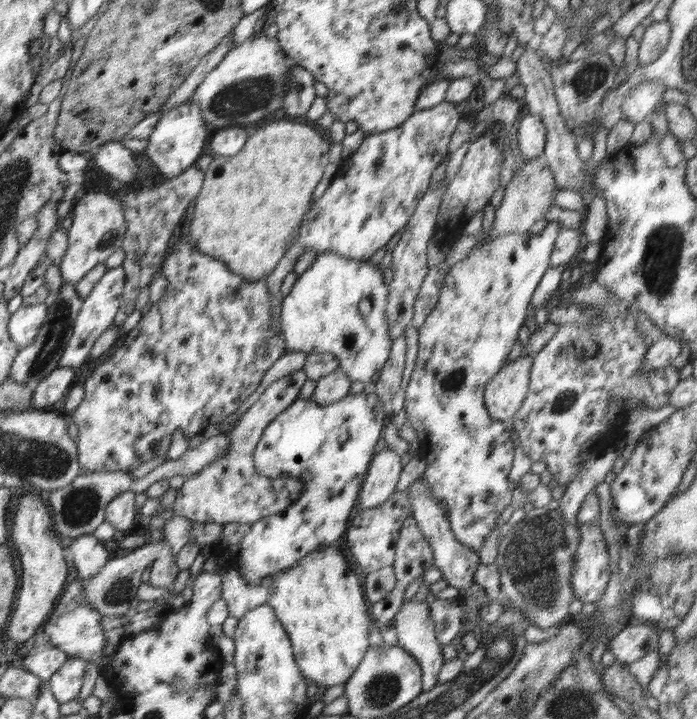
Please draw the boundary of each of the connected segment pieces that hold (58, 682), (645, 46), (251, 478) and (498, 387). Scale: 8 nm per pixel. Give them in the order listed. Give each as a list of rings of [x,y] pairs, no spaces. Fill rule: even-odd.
[[[71,657],[45,680],[57,701],[65,703],[77,698],[81,691],[87,661]]]
[[[664,20],[654,22],[646,28],[644,37],[640,40],[640,50],[638,50],[638,66],[646,67],[654,62],[668,45],[670,40],[670,24]]]
[[[303,370],[296,371],[272,382],[264,391],[264,394],[258,399],[236,423],[236,426],[229,436],[229,448],[225,454],[221,454],[216,462],[201,470],[194,477],[190,477],[184,482],[183,486],[170,496],[169,502],[172,505],[175,515],[188,518],[188,520],[199,524],[219,524],[224,525],[230,522],[236,524],[252,524],[262,518],[278,514],[288,509],[292,502],[300,498],[304,492],[304,481],[292,477],[282,477],[280,479],[270,479],[266,474],[260,474],[255,470],[253,452],[257,442],[260,440],[266,427],[283,411],[286,410],[296,399],[299,398],[300,389],[307,381],[306,373]]]
[[[524,348],[516,360],[505,364],[486,385],[485,407],[497,425],[507,424],[522,406],[527,395],[533,356]]]

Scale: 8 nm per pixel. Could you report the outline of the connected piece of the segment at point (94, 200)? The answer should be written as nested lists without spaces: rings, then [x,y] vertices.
[[[106,192],[81,193],[71,214],[73,222],[67,231],[68,248],[59,264],[59,269],[63,282],[74,285],[92,268],[104,263],[110,254],[121,248],[120,244],[123,242],[114,242],[112,246],[100,248],[100,240],[104,238],[104,234],[108,234],[112,230],[116,230],[118,240],[122,240],[125,237],[127,224],[121,202]]]

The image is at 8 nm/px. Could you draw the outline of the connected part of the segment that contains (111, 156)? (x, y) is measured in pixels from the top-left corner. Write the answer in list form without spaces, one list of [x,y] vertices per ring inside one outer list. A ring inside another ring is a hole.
[[[120,141],[104,143],[94,152],[94,164],[113,179],[124,184],[132,184],[138,176],[138,165],[133,153]]]

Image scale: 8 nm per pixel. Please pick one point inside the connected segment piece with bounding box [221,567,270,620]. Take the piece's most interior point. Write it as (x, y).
(240, 597)

